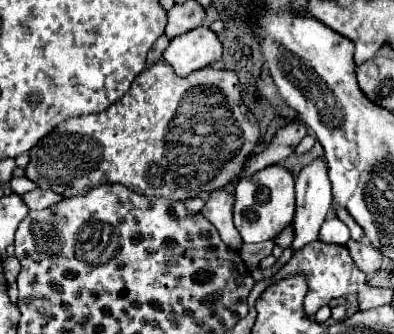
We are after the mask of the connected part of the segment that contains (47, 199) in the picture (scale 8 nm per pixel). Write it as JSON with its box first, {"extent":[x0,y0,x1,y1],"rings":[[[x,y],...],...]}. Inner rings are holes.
{"extent":[22,189,62,209],"rings":[[[34,189],[22,195],[22,201],[28,205],[28,209],[44,209],[48,205],[58,203],[62,197],[56,195],[54,191],[44,191],[44,189]]]}

